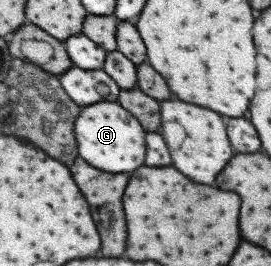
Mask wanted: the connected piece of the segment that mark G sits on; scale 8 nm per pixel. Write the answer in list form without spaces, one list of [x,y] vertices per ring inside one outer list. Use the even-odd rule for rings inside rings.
[[[102,101],[95,102],[94,106],[84,106],[74,120],[74,140],[78,156],[104,172],[128,172],[138,168],[144,160],[144,130],[117,102]]]

